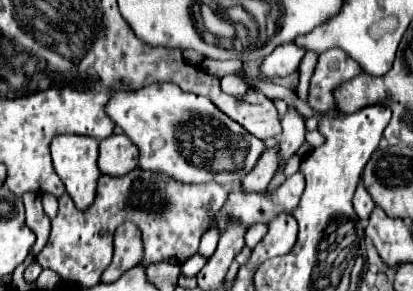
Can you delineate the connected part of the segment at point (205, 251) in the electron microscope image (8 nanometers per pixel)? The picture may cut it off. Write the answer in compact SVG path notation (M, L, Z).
M208 228L200 240L200 248L198 248L198 254L204 256L204 258L210 258L214 254L218 246L218 234L216 234L216 228Z

